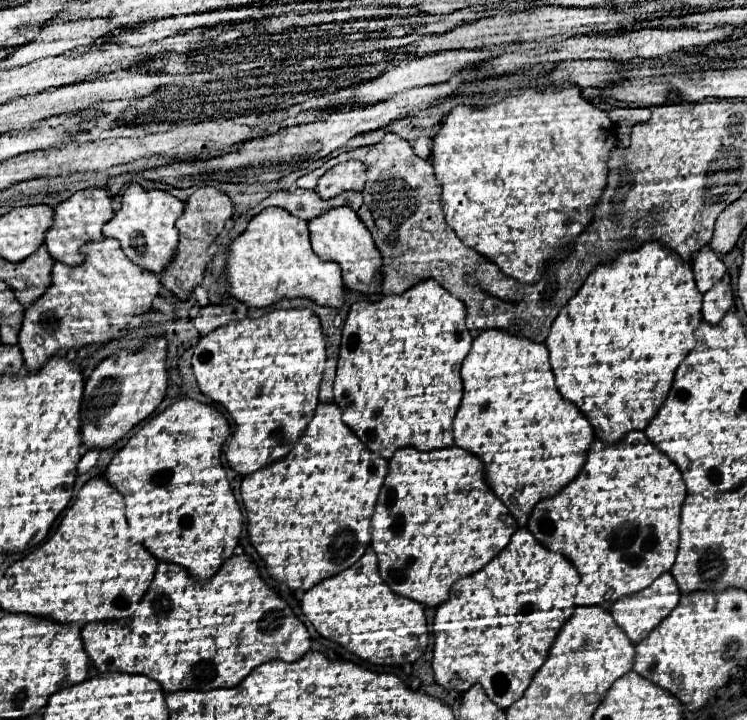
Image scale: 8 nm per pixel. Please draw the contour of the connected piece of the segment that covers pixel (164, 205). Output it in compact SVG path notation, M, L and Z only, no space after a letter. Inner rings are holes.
M138 183L128 185L126 191L120 195L120 199L122 199L120 201L122 207L102 227L104 237L118 239L122 245L122 251L126 253L126 257L132 263L136 263L152 273L164 271L164 267L168 265L168 261L172 259L172 255L176 251L178 229L176 229L174 221L178 219L180 211L184 209L184 203L180 199L176 199L174 195L170 195L168 191L142 189L142 185L138 185Z

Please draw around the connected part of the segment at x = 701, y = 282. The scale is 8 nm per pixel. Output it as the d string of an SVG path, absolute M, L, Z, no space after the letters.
M708 245L702 247L694 255L692 269L694 269L694 279L696 279L700 293L708 291L708 287L712 287L712 283L716 283L716 279L722 279L724 273L726 273L724 263L720 261L720 257Z

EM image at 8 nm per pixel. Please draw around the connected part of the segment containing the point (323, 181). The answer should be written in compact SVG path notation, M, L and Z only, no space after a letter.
M346 161L326 171L316 185L316 193L322 199L330 199L342 191L362 191L366 183L366 165L362 161Z

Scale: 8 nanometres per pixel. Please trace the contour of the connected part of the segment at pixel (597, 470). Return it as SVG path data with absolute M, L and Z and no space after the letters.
M630 431L626 433L618 443L614 445L606 445L604 441L600 439L594 439L588 453L586 453L586 461L580 469L580 473L554 497L546 497L542 501L536 503L536 507L532 509L530 517L528 517L528 531L548 549L556 551L556 553L562 553L576 569L578 569L578 575L580 575L580 583L576 587L576 605L600 605L604 609L610 611L612 603L624 595L632 595L636 591L642 591L644 587L648 587L656 577L660 577L664 571L670 571L672 563L674 563L674 557L676 557L676 551L678 551L678 539L680 539L680 507L684 503L684 497L686 497L686 485L684 485L684 479L682 479L682 473L680 469L654 445L648 441L648 437L644 435L644 431Z

